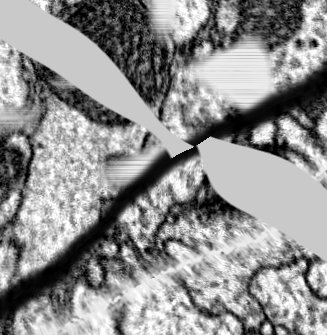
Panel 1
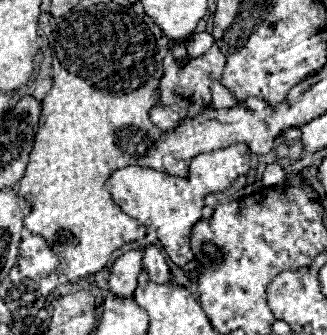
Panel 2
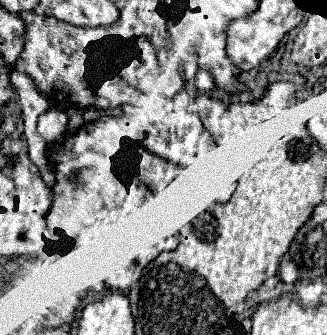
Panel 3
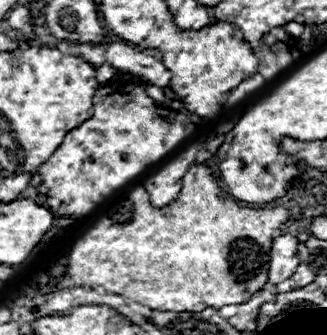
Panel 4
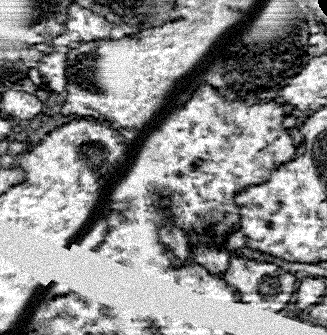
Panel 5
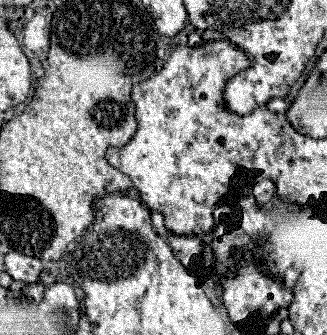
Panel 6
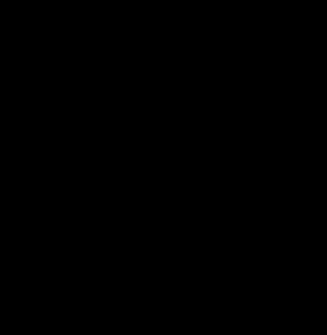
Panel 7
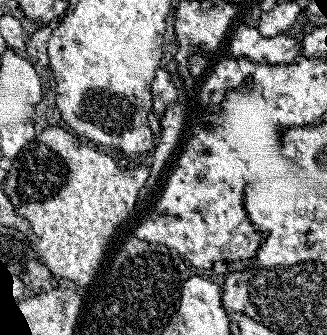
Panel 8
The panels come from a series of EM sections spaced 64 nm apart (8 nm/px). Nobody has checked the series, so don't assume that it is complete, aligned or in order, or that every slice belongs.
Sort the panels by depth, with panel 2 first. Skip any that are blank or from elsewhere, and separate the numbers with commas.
2, 1, 3, 4, 5, 8, 6

